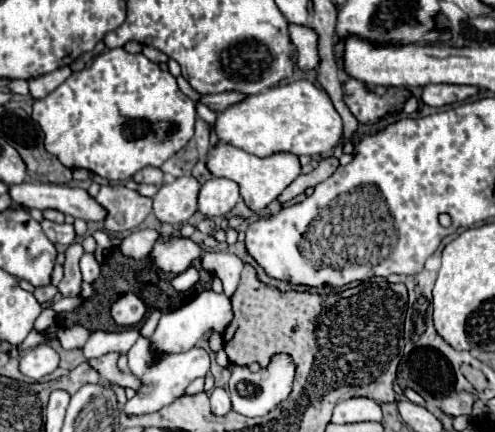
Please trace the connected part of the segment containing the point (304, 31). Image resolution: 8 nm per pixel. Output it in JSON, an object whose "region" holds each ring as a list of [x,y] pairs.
{"region":[[[289,25],[291,41],[297,47],[297,65],[301,69],[317,69],[319,55],[317,55],[317,33],[303,25]]]}

